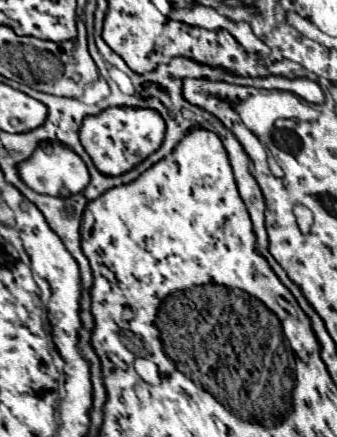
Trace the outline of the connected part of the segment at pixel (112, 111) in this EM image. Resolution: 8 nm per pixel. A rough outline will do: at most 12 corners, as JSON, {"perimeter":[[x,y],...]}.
{"perimeter":[[108,107],[80,125],[104,175],[154,153],[166,125],[154,109]]}

